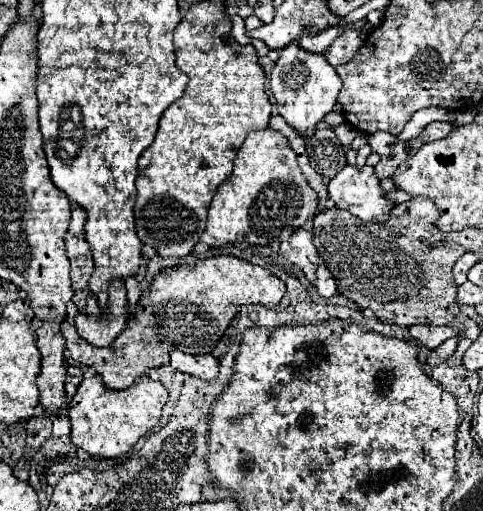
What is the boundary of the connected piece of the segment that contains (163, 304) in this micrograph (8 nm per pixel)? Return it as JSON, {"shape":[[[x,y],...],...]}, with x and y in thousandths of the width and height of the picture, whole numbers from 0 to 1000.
{"shape":[[[484,499],[431,503],[431,507],[418,507],[418,511],[406,511],[402,519],[360,523],[348,534],[331,534],[327,542],[319,542],[319,550],[311,558],[311,573],[298,573],[290,581],[282,609],[269,616],[257,648],[236,663],[236,671],[228,679],[178,675],[178,667],[166,656],[161,656],[161,663],[153,663],[157,644],[153,644],[153,636],[145,636],[137,628],[128,632],[128,656],[137,659],[137,679],[141,679],[145,695],[153,699],[153,687],[161,687],[161,695],[170,695],[170,714],[195,718],[211,738],[211,746],[219,750],[219,757],[244,765],[244,761],[261,761],[282,742],[298,738],[302,718],[327,718],[335,710],[348,710],[348,695],[344,695],[348,687],[335,683],[335,671],[348,671],[364,683],[377,683],[381,691],[427,695],[443,683],[443,671],[455,667],[455,659],[468,648],[468,636],[497,609],[501,597],[534,597],[538,593],[547,601],[567,605],[567,601],[576,601],[576,593],[588,577],[592,577],[588,550],[580,550],[559,530],[551,530],[534,519],[522,519],[513,511],[501,511]]]}

